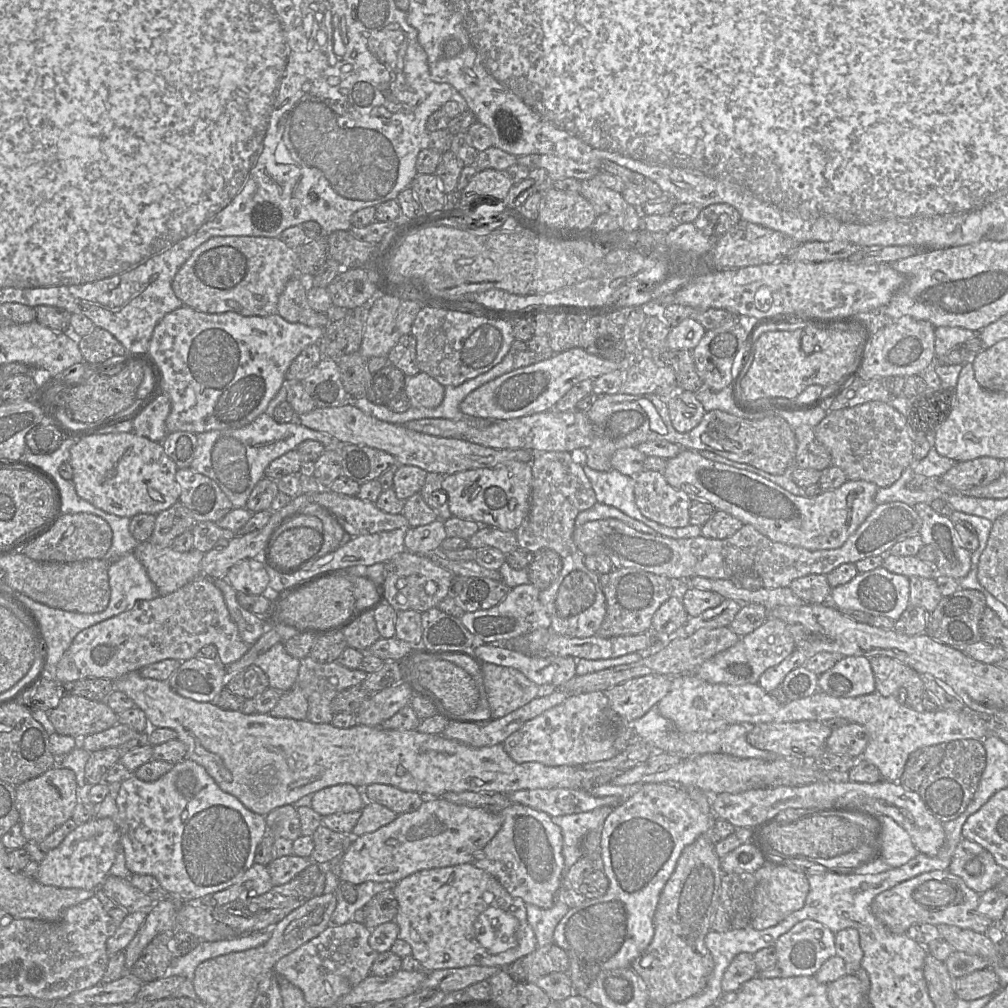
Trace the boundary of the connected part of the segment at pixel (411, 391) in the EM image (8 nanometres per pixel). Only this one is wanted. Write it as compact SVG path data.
M420 371L414 376L406 376L405 392L411 406L416 408L436 408L445 394L445 387L428 374Z

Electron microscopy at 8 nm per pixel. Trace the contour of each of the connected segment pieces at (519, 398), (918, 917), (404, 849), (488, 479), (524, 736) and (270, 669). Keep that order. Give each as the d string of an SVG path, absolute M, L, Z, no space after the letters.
M574 347L535 364L514 369L472 391L460 404L460 410L471 417L508 420L548 411L577 383L622 369L622 363L600 358Z
M935 870L903 881L878 894L871 903L871 911L895 934L906 934L910 926L923 923L936 927L940 924L948 924L987 933L993 925L998 924L977 912L979 899L980 894L970 889L959 876L948 870Z
M426 797L417 810L398 815L391 823L374 832L354 837L337 867L337 876L339 880L354 885L367 881L394 884L421 870L472 863L475 855L496 835L502 824L499 812L457 805L441 797Z
M513 461L494 468L479 468L457 472L444 477L442 488L448 497L452 517L471 519L480 526L515 532L529 512L532 494L531 463Z
M606 692L575 694L525 722L502 745L518 764L539 762L546 766L580 766L609 760L620 753L615 748L615 740L623 731L623 722L625 721L611 709Z
M282 642L257 657L254 664L267 675L271 688L287 691L296 684L300 659L291 656Z

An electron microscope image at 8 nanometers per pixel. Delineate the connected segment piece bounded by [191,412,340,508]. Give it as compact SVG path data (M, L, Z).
M267 412L259 415L253 422L242 428L210 430L196 434L196 436L198 445L191 468L216 482L234 508L246 507L252 490L255 485L265 477L265 470L269 464L288 451L296 449L303 441L317 440L326 448L338 448L340 446L340 442L337 439L334 439L330 434L304 426L298 421L298 416L296 421L278 423Z

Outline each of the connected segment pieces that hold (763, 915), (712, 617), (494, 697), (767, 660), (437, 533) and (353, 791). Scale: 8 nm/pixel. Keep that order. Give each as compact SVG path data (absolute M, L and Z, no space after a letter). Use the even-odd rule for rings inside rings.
M766 862L754 872L754 876L756 886L750 922L750 926L754 929L763 930L773 927L804 906L810 885L808 875L798 870L798 867Z
M723 599L717 607L707 609L696 617L690 617L678 634L680 637L688 637L699 629L729 626L741 607L742 603L738 601Z
M482 662L492 719L501 718L542 694L542 688L517 669Z
M767 618L753 632L740 637L735 645L705 661L694 674L710 684L757 684L764 671L780 664L794 649L794 638L787 624L777 618Z
M440 519L424 526L410 527L405 536L406 551L414 554L436 553L447 537L444 521Z
M338 784L312 794L310 807L324 817L329 814L362 810L365 803L361 789L351 784Z

